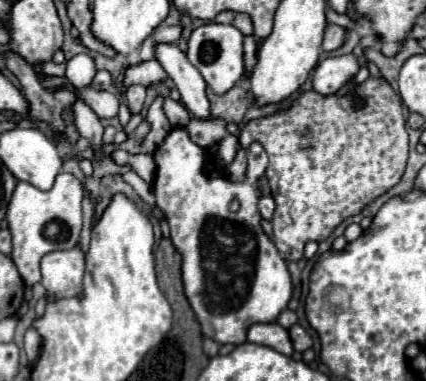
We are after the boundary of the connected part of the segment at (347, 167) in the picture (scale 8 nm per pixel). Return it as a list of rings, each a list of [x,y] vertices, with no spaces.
[[[377,78],[355,90],[365,98],[365,108],[355,110],[347,96],[319,96],[309,90],[289,110],[253,120],[241,130],[241,146],[261,142],[269,156],[265,176],[275,200],[271,240],[285,262],[299,262],[307,242],[327,240],[345,218],[383,196],[405,172],[409,138],[399,96],[387,80]]]

